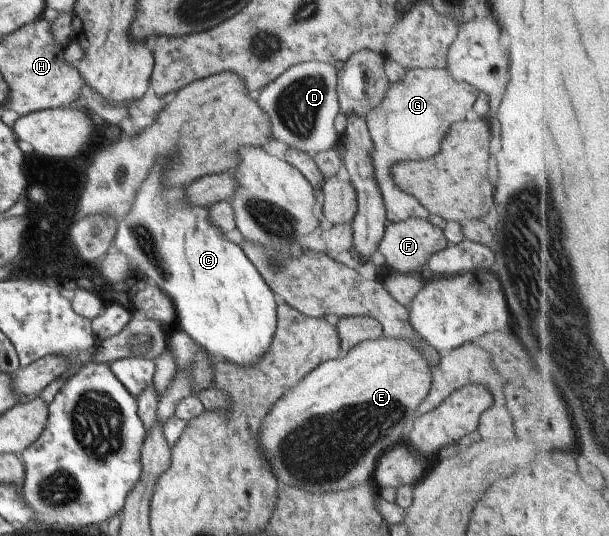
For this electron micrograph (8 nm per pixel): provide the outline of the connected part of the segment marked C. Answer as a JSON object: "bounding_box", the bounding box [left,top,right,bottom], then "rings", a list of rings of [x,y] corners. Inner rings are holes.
{"bounding_box":[112,164,279,366],"rings":[[[154,164],[148,178],[136,192],[132,210],[120,219],[112,247],[122,251],[138,271],[142,281],[152,282],[172,300],[176,310],[176,322],[188,336],[192,337],[212,356],[220,356],[236,366],[258,364],[266,350],[272,345],[276,330],[276,303],[279,299],[271,287],[264,282],[260,271],[250,262],[244,250],[228,240],[222,230],[210,224],[210,207],[192,206],[186,202],[186,186],[164,188],[162,176],[166,166]]]}

